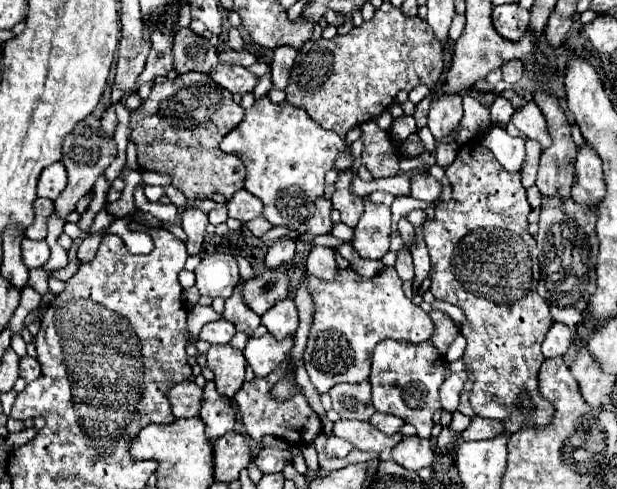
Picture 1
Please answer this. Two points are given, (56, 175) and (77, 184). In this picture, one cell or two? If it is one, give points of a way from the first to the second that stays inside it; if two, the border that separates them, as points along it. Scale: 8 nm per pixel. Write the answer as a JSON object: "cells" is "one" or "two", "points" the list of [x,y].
{"cells":"two","points":[[54,201],[56,201],[56,198],[58,198],[60,192],[62,192],[62,190],[66,188],[68,179],[66,167],[61,162]]}

